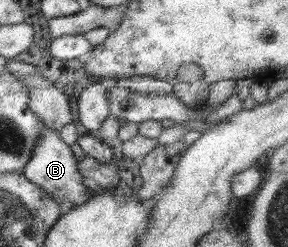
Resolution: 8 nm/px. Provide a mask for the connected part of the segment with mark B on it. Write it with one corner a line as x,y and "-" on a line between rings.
43,126
42,134
36,140
29,162
27,162
25,168
22,168
21,173
35,186
44,190
46,194
54,196
57,202
69,202
72,207
83,204
81,201
83,198
85,199
85,192
88,192
85,189
86,183
78,171
78,162
69,150
69,146
61,141
59,134
55,130
45,126

